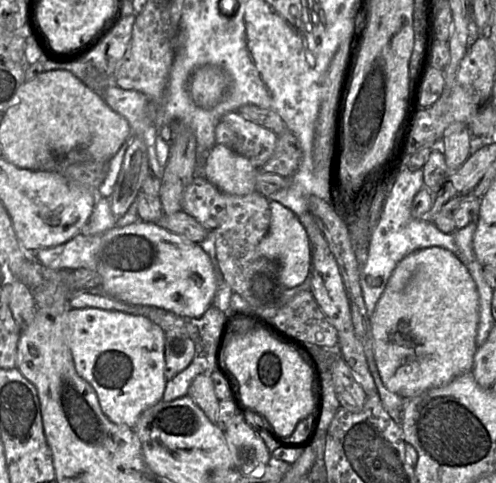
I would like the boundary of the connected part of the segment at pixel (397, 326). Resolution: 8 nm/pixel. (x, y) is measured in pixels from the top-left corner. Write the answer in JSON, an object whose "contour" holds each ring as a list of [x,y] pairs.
{"contour":[[[431,247],[404,257],[370,319],[375,361],[384,385],[409,399],[471,372],[478,348],[479,312],[476,284],[453,252]]]}

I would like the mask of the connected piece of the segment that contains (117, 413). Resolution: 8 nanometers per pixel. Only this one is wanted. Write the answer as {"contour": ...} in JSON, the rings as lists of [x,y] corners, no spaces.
{"contour":[[[100,308],[70,309],[70,347],[79,376],[96,391],[100,407],[114,423],[134,427],[140,415],[162,401],[167,379],[165,370],[165,331],[145,315]]]}

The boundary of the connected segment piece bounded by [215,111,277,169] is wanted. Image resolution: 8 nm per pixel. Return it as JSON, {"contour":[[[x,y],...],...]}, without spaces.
{"contour":[[[238,111],[225,114],[215,129],[216,143],[245,157],[261,169],[274,153],[277,136]]]}

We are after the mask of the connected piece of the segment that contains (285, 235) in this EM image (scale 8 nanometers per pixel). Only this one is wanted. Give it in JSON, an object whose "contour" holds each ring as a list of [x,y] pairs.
{"contour":[[[270,202],[271,221],[267,235],[259,244],[260,252],[279,266],[279,278],[284,289],[301,285],[311,269],[311,245],[298,216],[278,202]]]}

